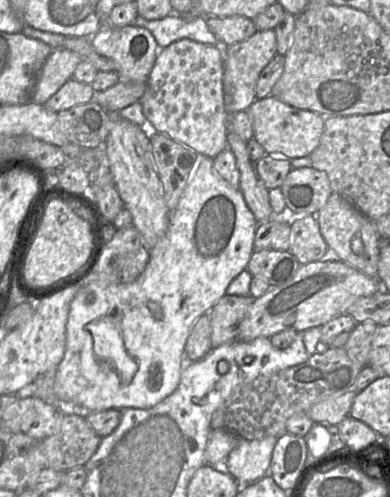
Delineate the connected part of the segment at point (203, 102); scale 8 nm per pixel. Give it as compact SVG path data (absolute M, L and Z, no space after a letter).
M180 39L159 49L140 103L143 114L160 133L210 158L228 148L228 113L223 77L224 51L221 44L205 45Z

